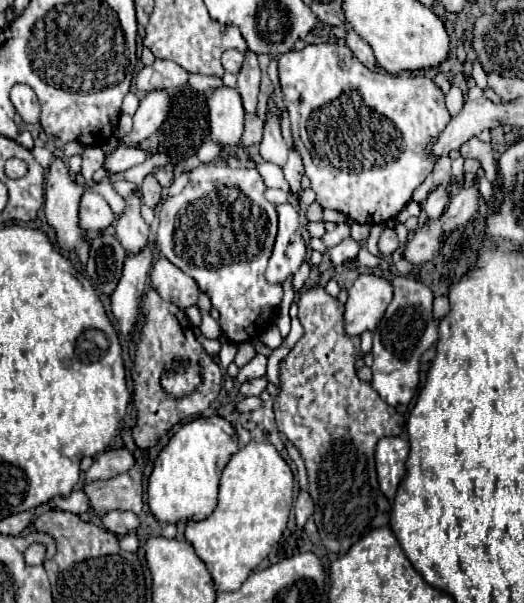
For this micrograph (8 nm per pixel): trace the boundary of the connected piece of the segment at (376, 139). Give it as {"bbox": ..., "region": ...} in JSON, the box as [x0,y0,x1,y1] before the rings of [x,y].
{"bbox":[279,42,451,224],"region":[[[329,42],[309,44],[299,52],[285,52],[279,58],[279,84],[289,114],[299,114],[299,108],[313,108],[313,136],[307,136],[303,142],[311,164],[305,162],[303,170],[317,194],[317,204],[337,210],[359,224],[381,224],[395,218],[437,164],[437,156],[429,154],[427,148],[451,120],[441,88],[427,76],[393,76],[369,70],[353,56],[345,60],[339,44]]]}

